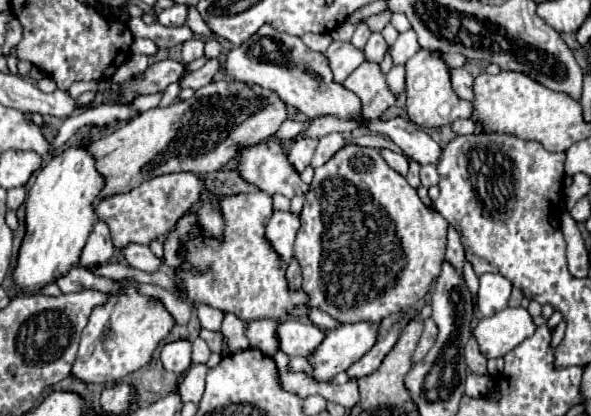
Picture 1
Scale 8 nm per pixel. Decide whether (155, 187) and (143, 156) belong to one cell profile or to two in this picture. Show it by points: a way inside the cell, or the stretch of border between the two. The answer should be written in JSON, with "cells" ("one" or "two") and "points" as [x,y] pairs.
{"cells":"two","points":[[95,205],[98,205],[108,196],[129,192],[132,188],[140,186],[142,182],[162,174],[186,171],[194,172],[194,174],[198,175]]}

